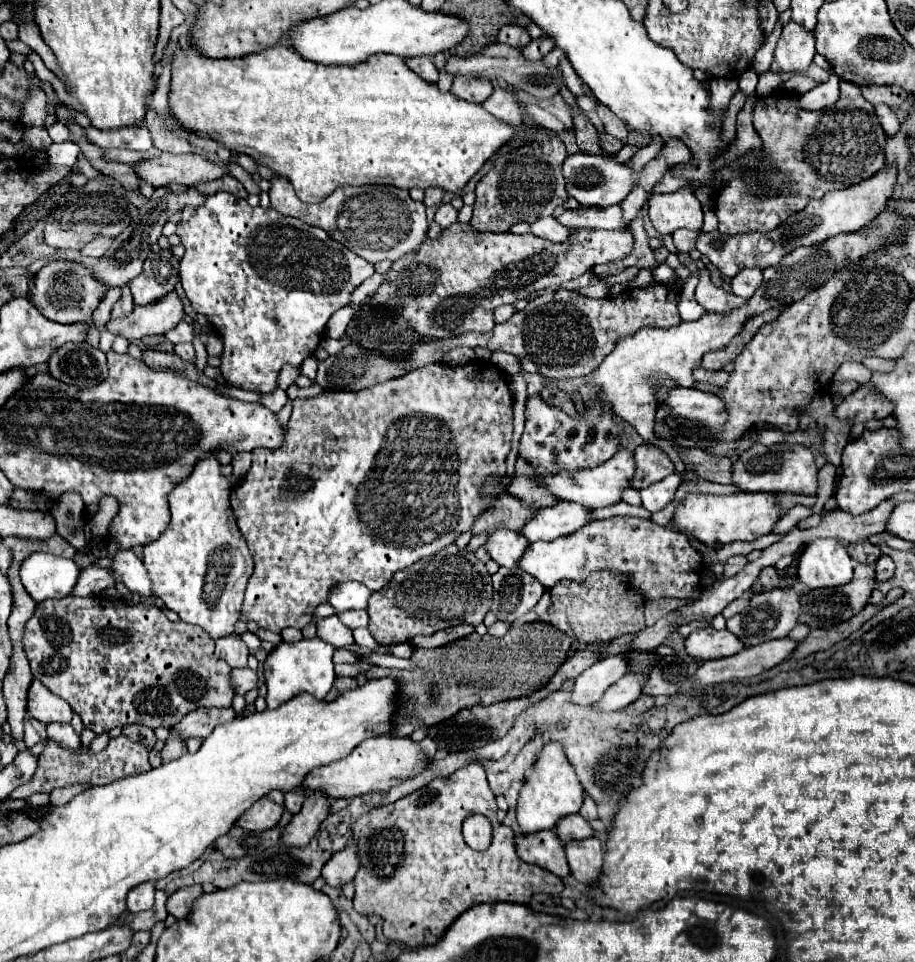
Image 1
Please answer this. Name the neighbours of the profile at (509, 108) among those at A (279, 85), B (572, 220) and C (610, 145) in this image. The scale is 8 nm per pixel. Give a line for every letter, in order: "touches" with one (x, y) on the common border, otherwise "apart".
A: touches (497, 118)
B: apart
C: apart

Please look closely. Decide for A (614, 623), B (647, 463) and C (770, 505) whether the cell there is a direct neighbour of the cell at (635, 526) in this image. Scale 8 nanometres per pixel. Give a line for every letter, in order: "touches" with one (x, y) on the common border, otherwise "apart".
A: touches (603, 570)
B: apart
C: touches (679, 531)

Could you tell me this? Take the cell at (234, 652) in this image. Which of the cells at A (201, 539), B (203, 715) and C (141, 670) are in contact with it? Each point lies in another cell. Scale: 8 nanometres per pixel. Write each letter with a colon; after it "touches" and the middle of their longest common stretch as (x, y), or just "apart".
A: touches (225, 636)
B: apart
C: touches (220, 658)

